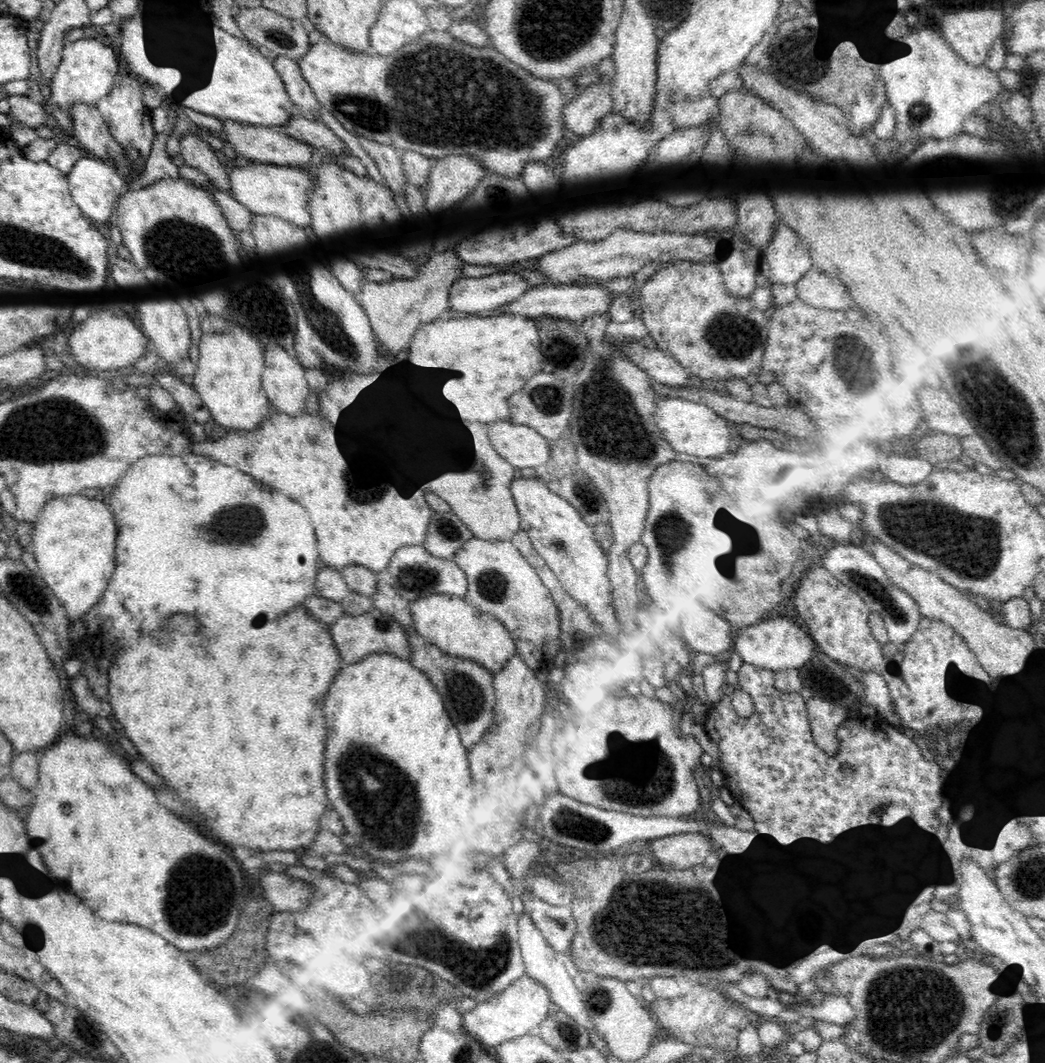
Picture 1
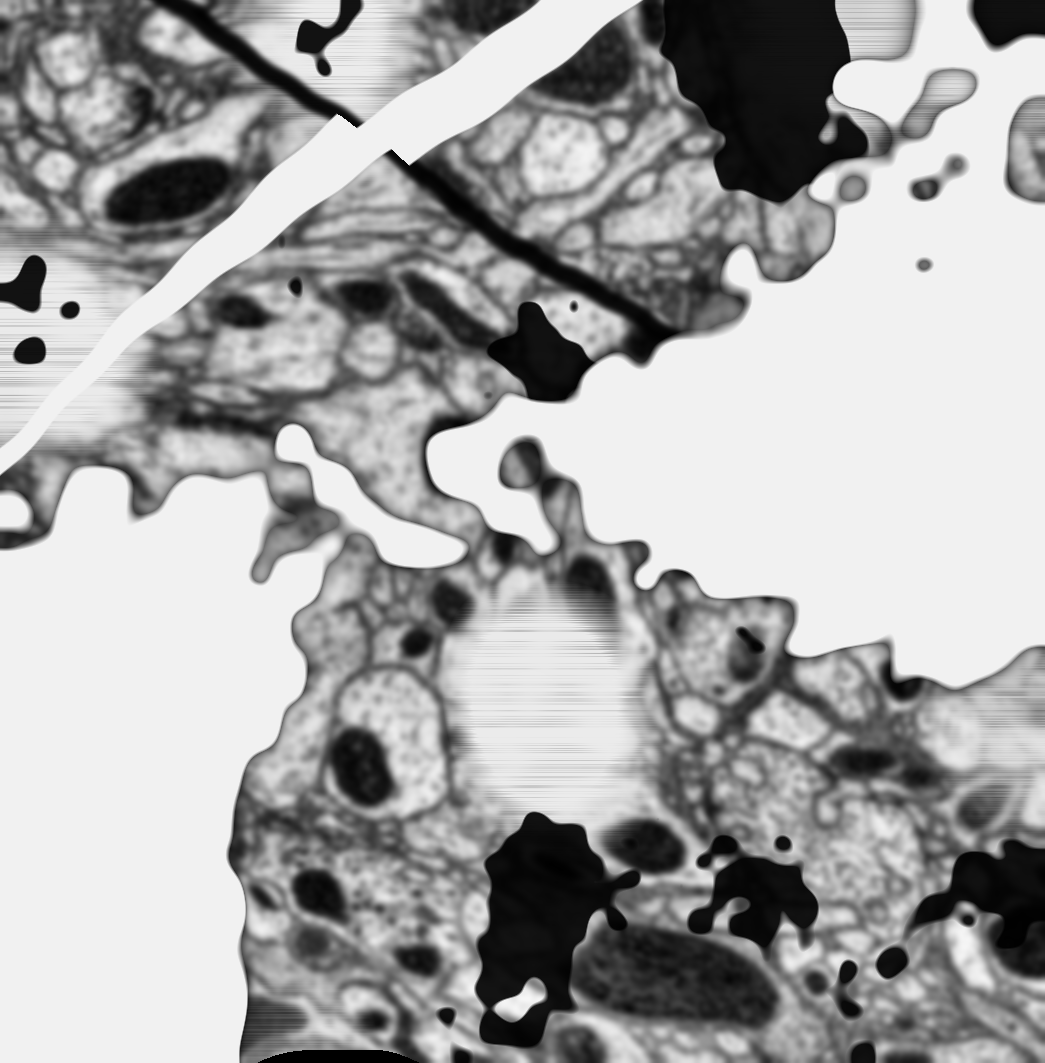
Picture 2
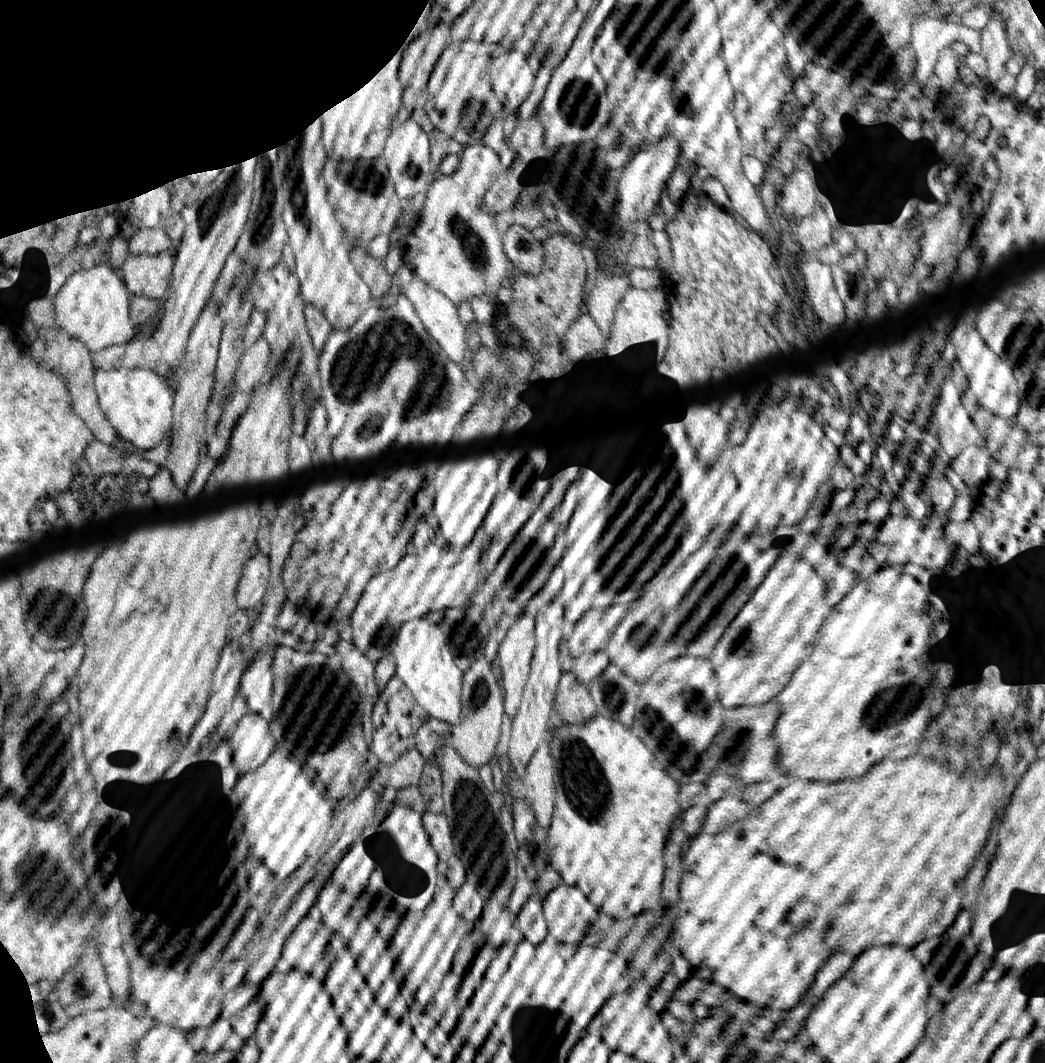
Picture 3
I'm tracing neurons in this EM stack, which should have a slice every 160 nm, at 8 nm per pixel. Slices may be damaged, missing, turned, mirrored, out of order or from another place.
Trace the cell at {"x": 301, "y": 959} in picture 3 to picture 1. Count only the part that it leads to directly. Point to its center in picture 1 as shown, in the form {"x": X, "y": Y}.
{"x": 271, "y": 190}

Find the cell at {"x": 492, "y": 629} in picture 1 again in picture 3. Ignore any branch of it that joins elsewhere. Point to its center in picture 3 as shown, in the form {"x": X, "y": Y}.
{"x": 768, "y": 639}

